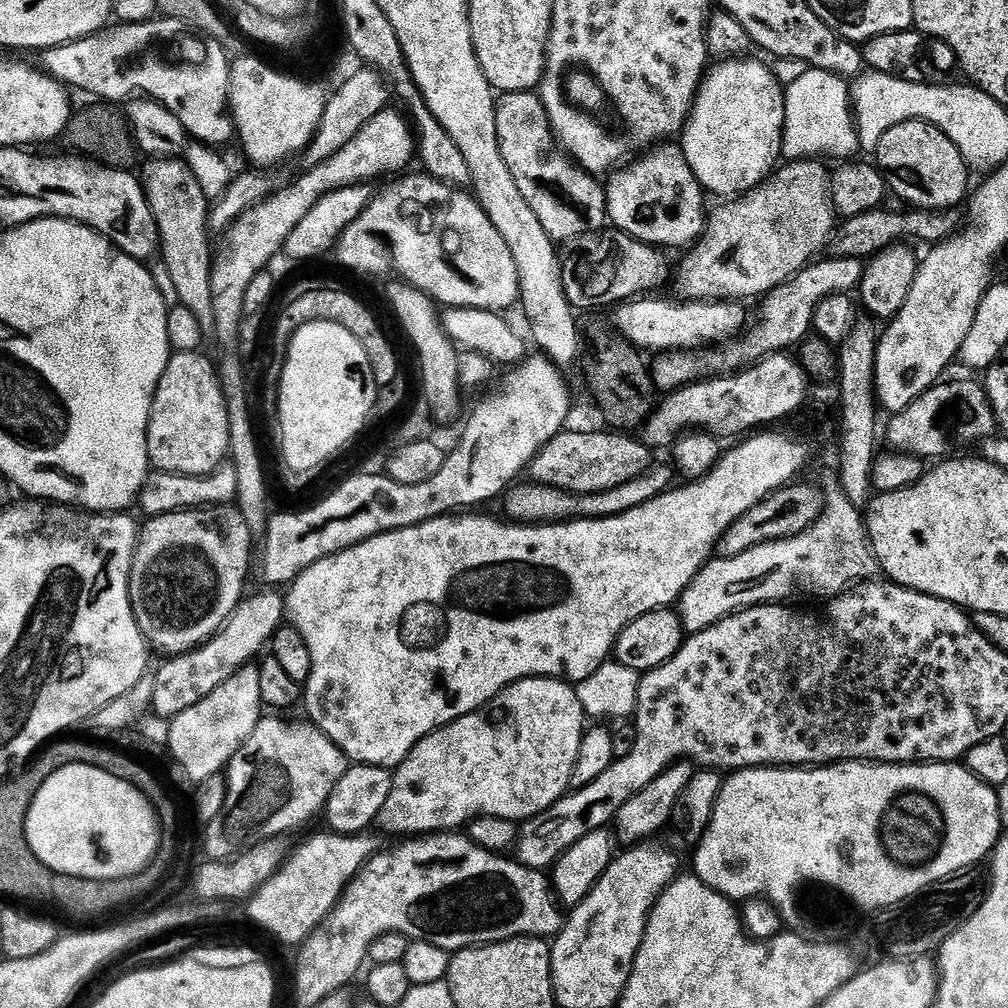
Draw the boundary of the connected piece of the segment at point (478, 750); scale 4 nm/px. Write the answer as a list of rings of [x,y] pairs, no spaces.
[[[531,676],[528,680],[514,682],[509,688],[503,688],[490,703],[479,708],[477,712],[466,714],[462,718],[450,722],[445,728],[431,732],[412,747],[408,757],[392,772],[390,798],[386,798],[386,806],[382,806],[378,828],[384,832],[390,832],[394,836],[400,836],[396,838],[419,838],[425,834],[448,834],[453,830],[463,829],[478,816],[506,818],[513,822],[530,820],[550,806],[554,806],[554,802],[558,802],[572,788],[574,766],[578,762],[578,750],[582,746],[585,731],[586,717],[582,710],[582,702],[578,702],[578,694],[571,683],[551,676]]]

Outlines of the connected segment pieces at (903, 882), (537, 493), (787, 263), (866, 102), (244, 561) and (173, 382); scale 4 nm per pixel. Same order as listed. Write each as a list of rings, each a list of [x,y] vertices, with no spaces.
[[[843,760],[841,764],[823,766],[765,766],[762,768],[742,768],[727,777],[716,799],[712,817],[703,836],[699,837],[696,848],[696,868],[694,874],[706,886],[733,902],[743,902],[753,898],[763,898],[777,907],[784,904],[784,892],[800,880],[800,876],[816,876],[816,880],[832,880],[840,884],[848,896],[856,896],[860,904],[881,904],[888,908],[888,900],[900,903],[900,896],[910,898],[918,890],[926,890],[941,882],[951,881],[960,873],[977,867],[980,859],[987,857],[995,849],[1001,835],[997,789],[982,782],[969,768],[960,762],[921,762],[919,764],[877,764],[870,760]]]
[[[656,462],[645,472],[638,474],[638,478],[630,478],[630,482],[622,482],[622,486],[614,486],[610,490],[602,490],[598,494],[586,494],[585,496],[531,482],[517,483],[506,496],[508,512],[512,515],[509,517],[516,522],[538,524],[565,520],[597,520],[626,514],[626,510],[634,510],[634,506],[642,506],[673,487],[672,474],[674,476],[671,467],[668,469],[666,465]]]
[[[819,159],[793,160],[777,167],[764,183],[745,192],[743,196],[724,202],[716,213],[709,215],[703,236],[691,249],[692,256],[708,268],[688,268],[684,272],[685,301],[693,300],[731,300],[747,301],[747,296],[763,298],[782,286],[787,280],[797,276],[821,255],[824,247],[829,247],[838,228],[838,216],[832,200],[832,179],[827,163]]]
[[[870,70],[858,76],[850,88],[853,117],[859,146],[863,153],[874,154],[886,131],[906,121],[926,121],[924,116],[924,87],[926,83],[906,82],[905,79]]]
[[[205,506],[202,508],[193,508],[183,512],[171,512],[161,516],[153,516],[143,521],[142,527],[138,532],[136,542],[136,552],[132,556],[132,574],[130,578],[130,594],[132,598],[132,609],[136,615],[136,621],[140,629],[144,631],[149,643],[156,649],[168,652],[164,654],[179,654],[182,652],[191,652],[194,648],[199,648],[201,644],[209,641],[212,637],[224,627],[232,611],[239,606],[240,601],[246,595],[244,583],[248,580],[248,567],[254,564],[254,548],[252,552],[252,539],[254,533],[249,528],[246,518],[240,513],[236,506]]]
[[[178,352],[169,359],[156,387],[148,419],[148,459],[158,472],[208,476],[225,463],[230,449],[228,402],[218,368],[200,352]]]

